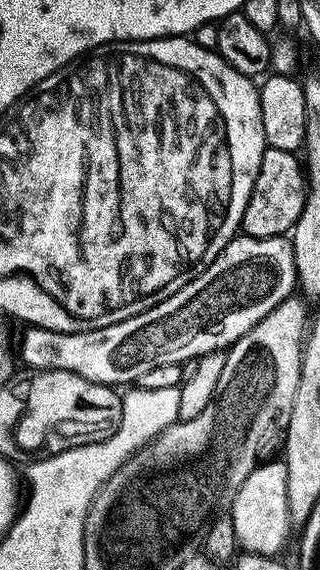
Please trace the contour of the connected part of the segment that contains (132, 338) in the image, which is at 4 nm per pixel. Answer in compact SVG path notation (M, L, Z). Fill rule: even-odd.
M239 234L197 278L165 298L165 302L128 320L113 322L113 326L88 332L24 327L17 356L28 364L28 369L37 372L69 370L89 378L89 382L131 386L154 367L182 365L187 359L199 359L236 344L296 288L293 246L286 235L253 238Z

